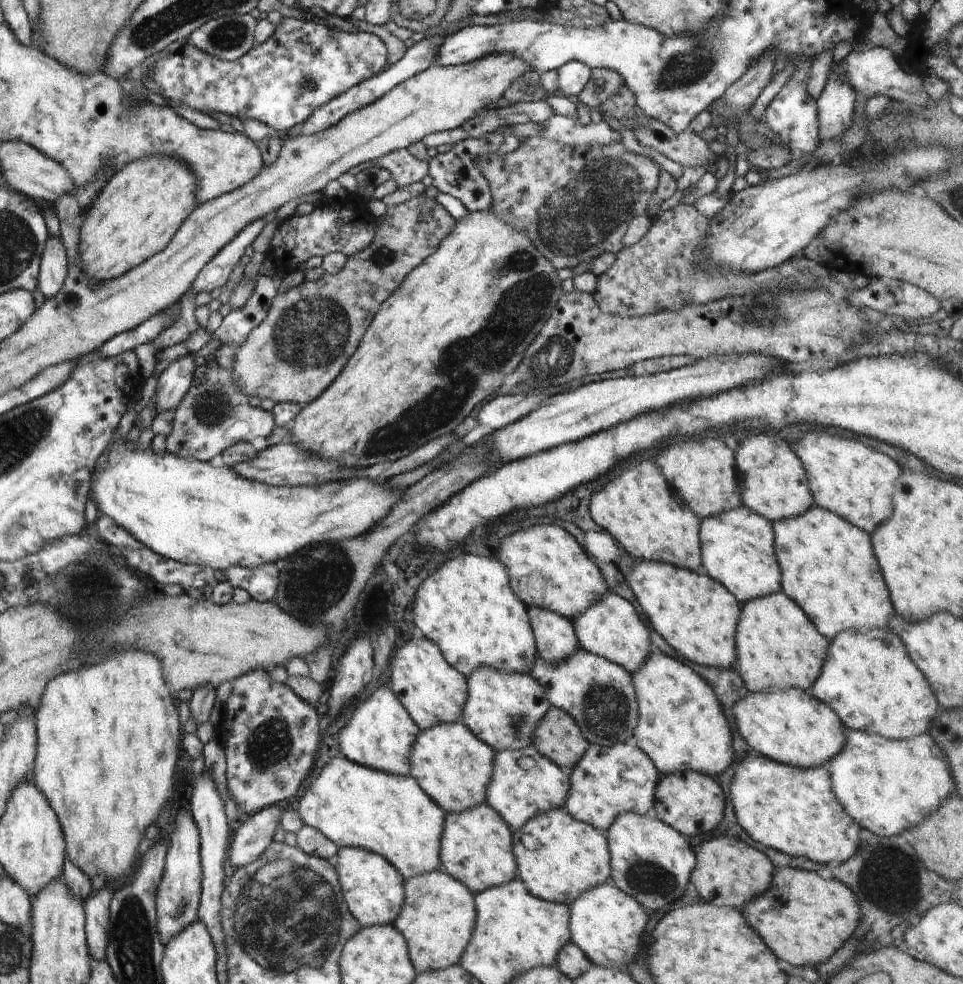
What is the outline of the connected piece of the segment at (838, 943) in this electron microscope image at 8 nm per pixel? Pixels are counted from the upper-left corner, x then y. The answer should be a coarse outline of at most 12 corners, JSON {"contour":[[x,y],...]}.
{"contour":[[777,869],[741,913],[776,958],[827,961],[855,933],[849,886]]}

